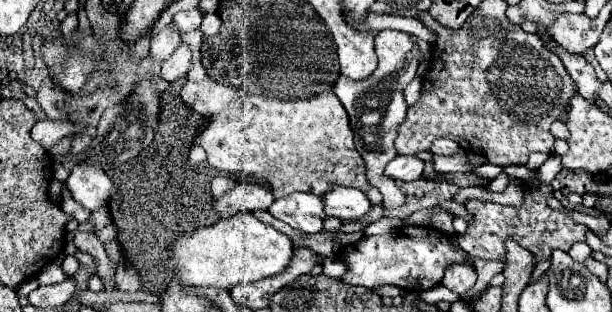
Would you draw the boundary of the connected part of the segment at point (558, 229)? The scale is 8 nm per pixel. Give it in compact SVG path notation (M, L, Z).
M535 176L523 180L523 204L521 206L501 206L493 202L483 200L467 200L465 208L469 210L473 222L467 224L467 232L457 236L457 244L469 254L469 260L483 258L483 260L505 260L505 240L511 238L519 242L525 250L529 250L535 258L535 262L547 260L549 252L555 248L569 250L575 242L583 242L587 234L587 226L577 224L573 218L565 218L565 214L559 214L557 210L551 210L547 200L551 198L551 186L541 182Z

